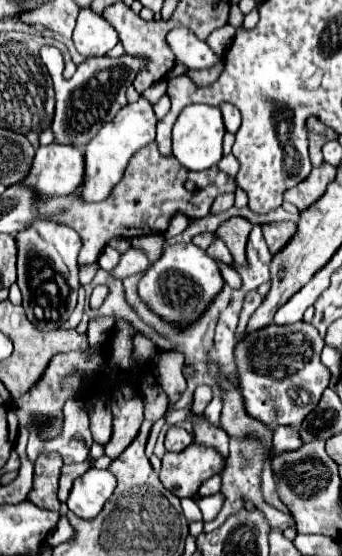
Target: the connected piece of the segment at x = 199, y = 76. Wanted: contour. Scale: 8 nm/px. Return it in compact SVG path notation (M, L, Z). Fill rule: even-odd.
M221 59L221 61L217 61L213 67L209 67L209 69L199 69L199 71L189 71L189 77L197 83L197 85L201 85L201 87L205 87L205 85L209 85L209 83L213 83L219 75L221 75L221 71L223 71L223 65L225 65L225 61Z

